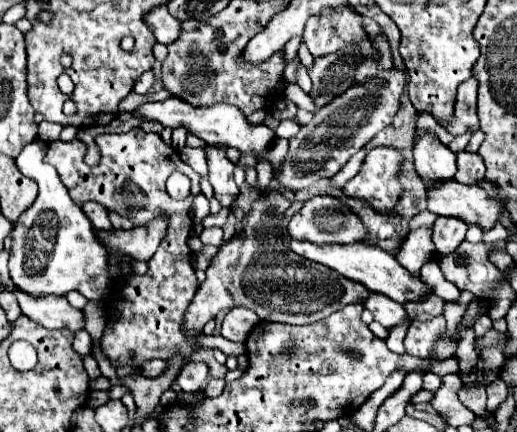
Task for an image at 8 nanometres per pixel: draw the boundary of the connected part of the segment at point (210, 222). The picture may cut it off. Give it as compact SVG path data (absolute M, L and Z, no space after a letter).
M221 209L217 215L207 215L203 219L203 227L223 227L227 223L229 217L229 209Z

